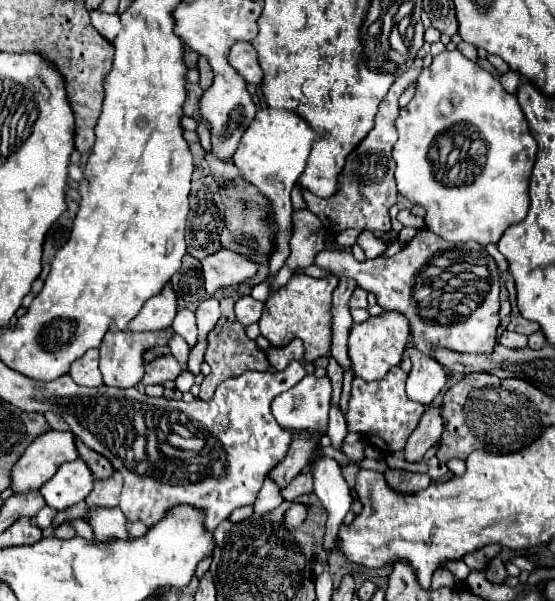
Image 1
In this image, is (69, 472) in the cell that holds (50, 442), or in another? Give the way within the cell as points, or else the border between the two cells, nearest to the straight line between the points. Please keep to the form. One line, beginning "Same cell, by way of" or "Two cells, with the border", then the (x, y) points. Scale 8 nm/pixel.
Two cells, with the border (40, 490), (42, 485), (49, 481), (64, 463), (75, 461), (79, 458)

